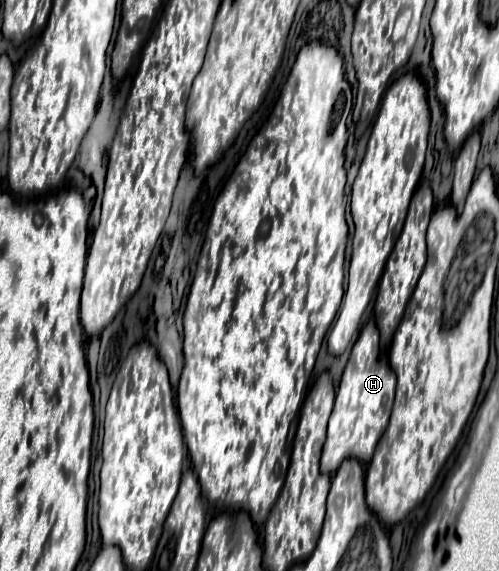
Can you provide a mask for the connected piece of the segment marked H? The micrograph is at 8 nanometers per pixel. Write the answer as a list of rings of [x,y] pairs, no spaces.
[[[371,319],[359,333],[351,349],[347,367],[341,375],[341,383],[337,387],[335,407],[329,419],[327,441],[323,445],[323,457],[321,457],[323,473],[335,473],[337,465],[341,465],[345,457],[357,457],[363,463],[371,461],[375,445],[387,427],[393,407],[393,395],[395,395],[395,373],[389,369],[381,353],[379,333],[375,321]]]

